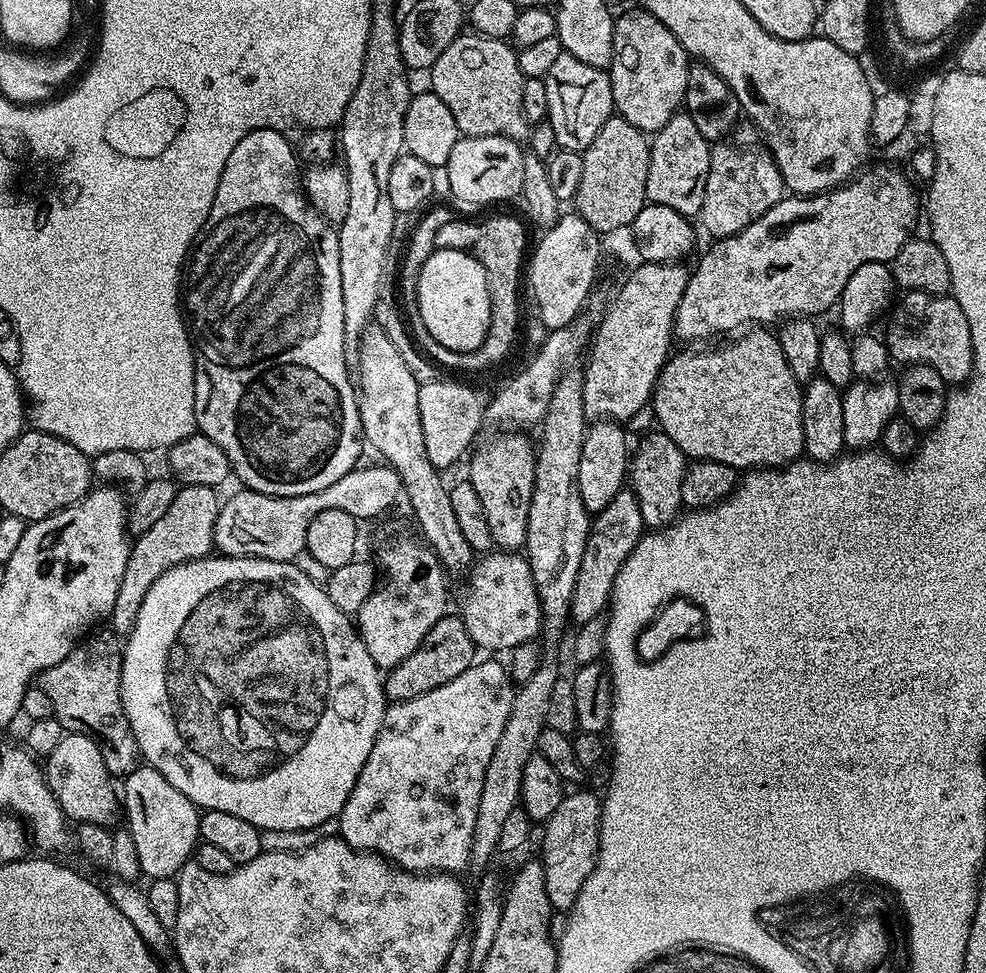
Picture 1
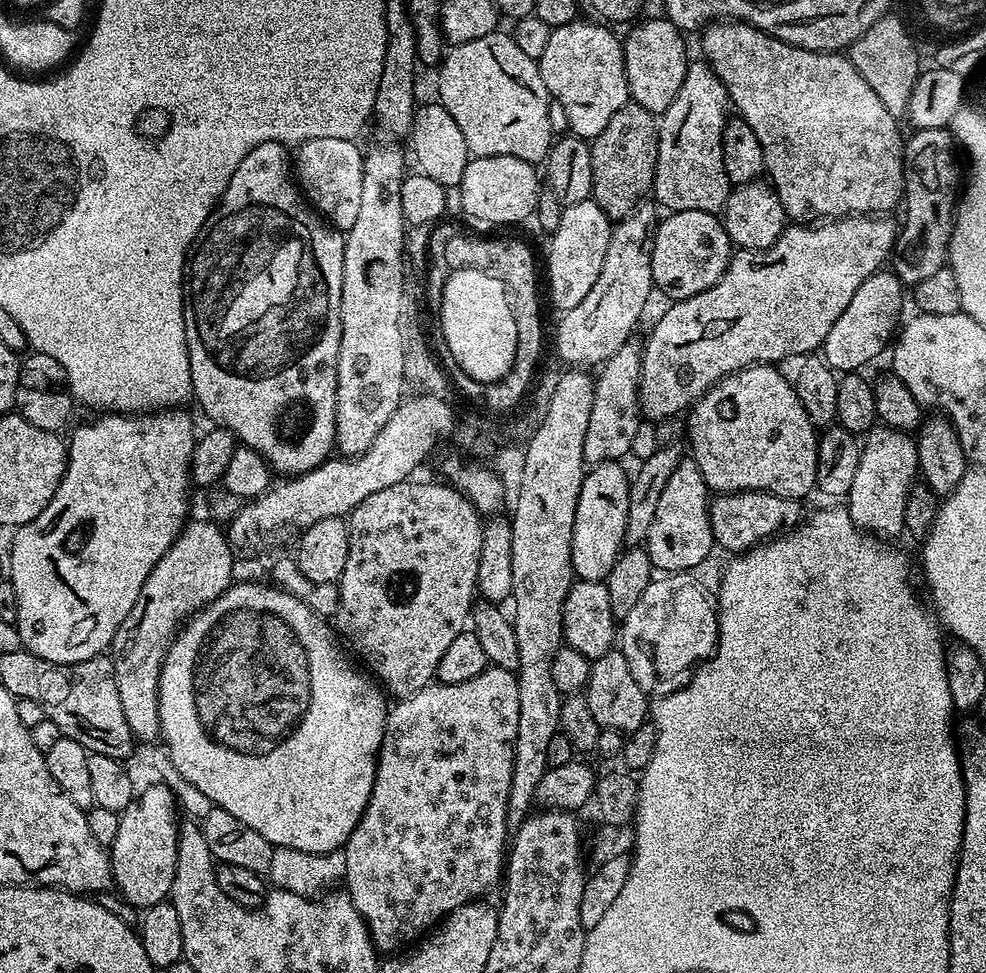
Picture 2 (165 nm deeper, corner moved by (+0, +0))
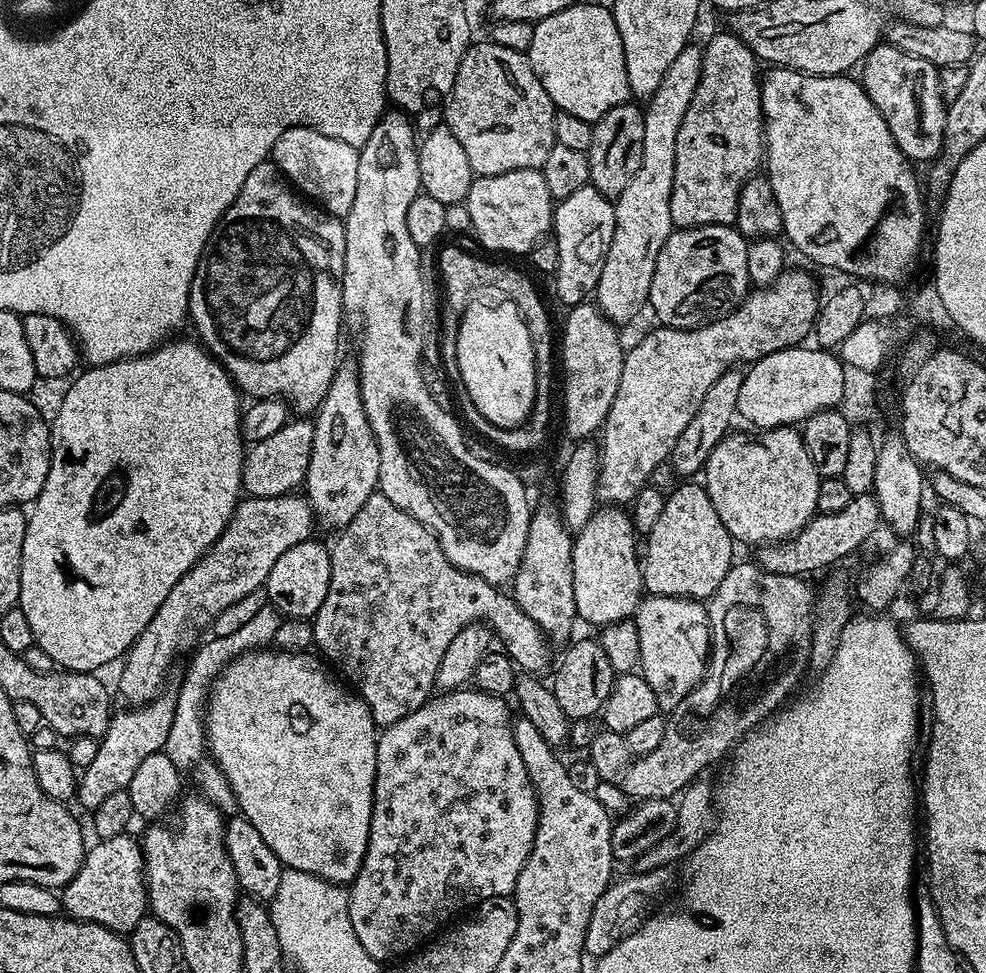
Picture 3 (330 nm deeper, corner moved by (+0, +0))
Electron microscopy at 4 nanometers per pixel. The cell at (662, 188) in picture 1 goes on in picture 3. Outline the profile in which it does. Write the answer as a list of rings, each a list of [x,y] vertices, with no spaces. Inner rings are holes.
[[[731,30],[724,32],[716,32],[708,40],[708,45],[703,45],[702,51],[702,78],[698,82],[698,90],[694,90],[694,98],[690,102],[690,110],[686,110],[686,114],[682,118],[682,126],[678,126],[678,146],[674,154],[674,186],[670,194],[670,218],[676,228],[697,228],[698,226],[710,226],[711,224],[731,224],[735,225],[736,215],[738,214],[738,198],[742,186],[751,176],[757,175],[759,166],[765,159],[764,150],[764,115],[762,114],[762,76],[756,66],[758,59],[751,52],[750,46],[746,46],[746,42],[742,42],[740,36],[736,36]]]

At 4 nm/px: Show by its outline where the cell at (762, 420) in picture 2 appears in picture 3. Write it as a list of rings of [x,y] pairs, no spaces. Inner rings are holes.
[[[792,426],[770,428],[761,431],[761,436],[735,432],[718,442],[702,469],[702,483],[710,494],[710,502],[714,502],[714,510],[718,510],[718,518],[722,518],[722,526],[726,526],[733,541],[741,540],[751,546],[767,546],[795,536],[817,515],[818,486],[822,479],[806,450],[803,435]]]

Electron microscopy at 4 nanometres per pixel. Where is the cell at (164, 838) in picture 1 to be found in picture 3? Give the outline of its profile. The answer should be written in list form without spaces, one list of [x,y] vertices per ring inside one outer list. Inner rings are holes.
[[[132,834],[115,836],[109,840],[100,840],[96,845],[89,847],[84,854],[84,861],[74,874],[70,883],[64,885],[62,889],[64,895],[64,908],[69,917],[73,920],[87,922],[90,924],[101,924],[102,927],[110,929],[112,932],[130,934],[134,926],[149,911],[148,906],[148,882],[144,878],[144,850],[139,839],[136,840]]]

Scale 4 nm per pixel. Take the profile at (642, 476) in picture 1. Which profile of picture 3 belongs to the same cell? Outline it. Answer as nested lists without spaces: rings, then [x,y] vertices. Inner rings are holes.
[[[680,482],[672,493],[667,493],[662,514],[658,514],[654,530],[646,533],[646,540],[648,545],[642,548],[644,592],[653,596],[681,596],[684,599],[707,601],[716,593],[722,578],[726,578],[734,563],[732,535],[726,526],[722,526],[722,518],[718,518],[718,510],[714,510],[714,502],[710,502],[710,494],[700,482]]]

